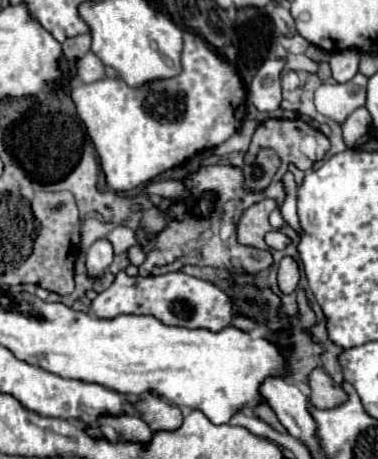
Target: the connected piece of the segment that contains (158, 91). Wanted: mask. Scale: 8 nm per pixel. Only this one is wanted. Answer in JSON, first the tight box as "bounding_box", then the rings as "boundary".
{"bounding_box":[71,30,245,192],"boundary":[[[185,30],[183,34],[183,72],[171,80],[157,80],[143,88],[129,88],[123,80],[105,78],[93,84],[81,84],[71,92],[71,98],[77,106],[79,118],[85,122],[87,132],[93,140],[93,146],[99,154],[101,168],[107,176],[107,184],[115,192],[127,192],[141,184],[147,184],[155,176],[183,164],[199,150],[213,148],[225,142],[235,134],[245,116],[245,90],[241,78],[227,60],[219,58],[213,50],[207,48],[207,42],[201,34]]]}

